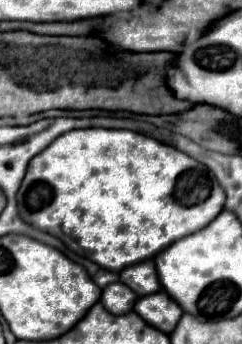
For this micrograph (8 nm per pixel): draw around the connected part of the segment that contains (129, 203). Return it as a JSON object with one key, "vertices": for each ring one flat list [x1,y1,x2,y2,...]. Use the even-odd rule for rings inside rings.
{"vertices":[[85,128,59,136,37,154,17,194,19,216,41,232,59,238,75,254,105,270,121,272,135,262,153,258,179,238,205,228,225,206,225,194,209,168,181,150,131,130]]}

